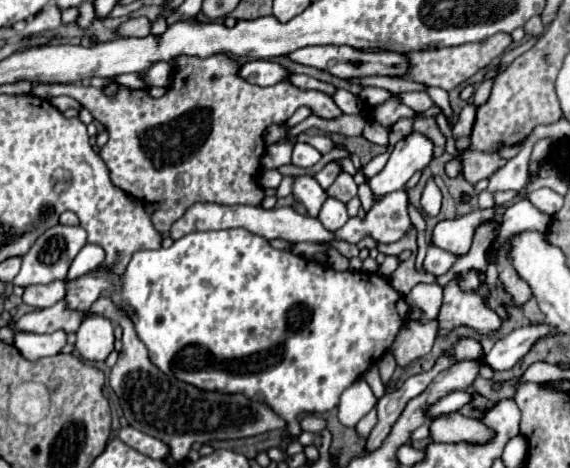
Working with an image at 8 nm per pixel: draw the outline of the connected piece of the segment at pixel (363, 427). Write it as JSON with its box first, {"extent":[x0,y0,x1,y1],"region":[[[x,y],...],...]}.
{"extent":[356,408,377,439],"region":[[[373,408],[371,412],[367,412],[363,418],[356,425],[356,432],[359,432],[359,436],[363,439],[367,439],[371,432],[371,428],[375,426],[375,422],[377,422],[377,410]]]}

